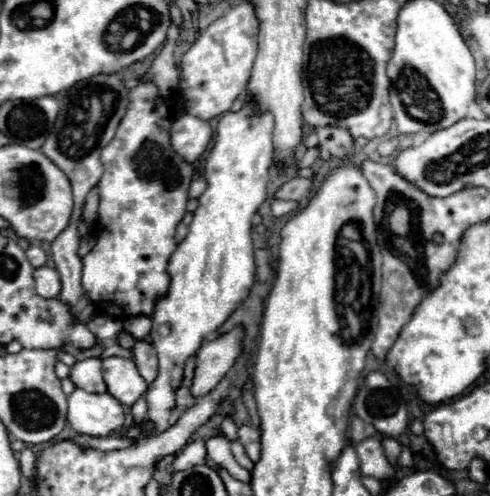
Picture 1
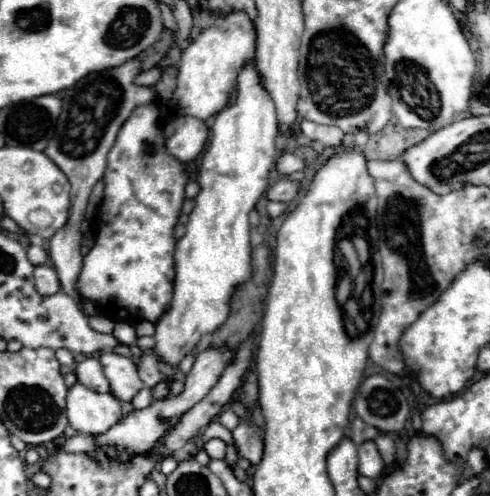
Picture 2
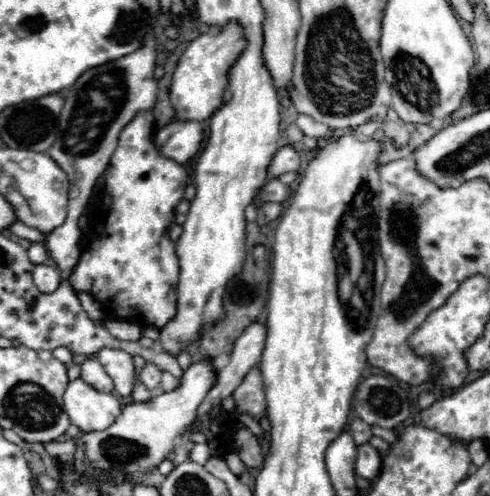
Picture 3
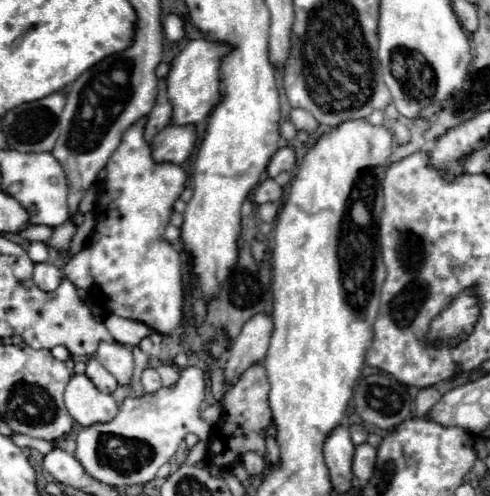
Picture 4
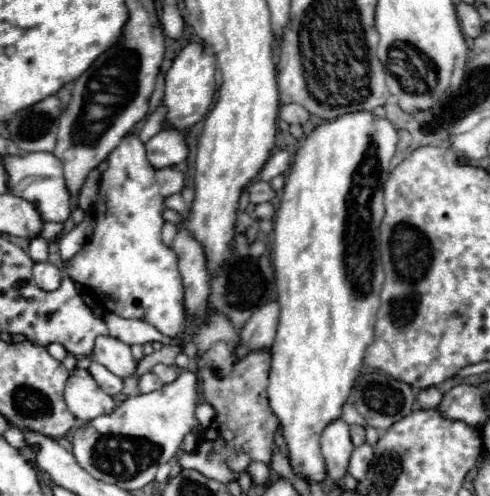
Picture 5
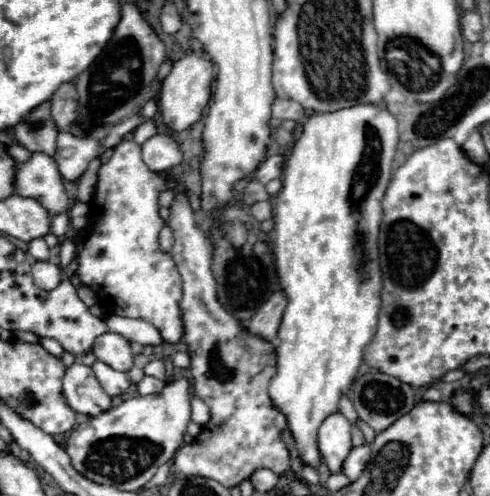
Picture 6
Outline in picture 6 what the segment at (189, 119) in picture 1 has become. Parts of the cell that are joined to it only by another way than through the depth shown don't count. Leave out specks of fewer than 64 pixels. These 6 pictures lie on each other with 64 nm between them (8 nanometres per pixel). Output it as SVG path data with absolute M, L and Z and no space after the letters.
M156 134L142 144L142 158L152 172L164 172L182 162L182 150L172 134Z

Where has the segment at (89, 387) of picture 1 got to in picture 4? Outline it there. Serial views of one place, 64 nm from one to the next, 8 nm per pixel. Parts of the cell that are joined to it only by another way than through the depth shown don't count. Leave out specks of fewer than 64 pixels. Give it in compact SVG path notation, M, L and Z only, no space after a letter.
M90 358L90 360L86 362L86 372L84 372L84 374L92 380L92 384L94 384L100 392L112 394L112 392L118 388L116 378L114 378L98 360L94 360L94 358Z

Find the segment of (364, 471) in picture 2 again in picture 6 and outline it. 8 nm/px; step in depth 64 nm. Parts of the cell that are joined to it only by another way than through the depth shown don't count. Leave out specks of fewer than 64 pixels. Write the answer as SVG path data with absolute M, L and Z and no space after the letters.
M368 444L352 448L350 456L344 462L344 474L350 480L358 480L362 476L362 472L364 472L364 466L366 466L368 460L370 460L370 446Z

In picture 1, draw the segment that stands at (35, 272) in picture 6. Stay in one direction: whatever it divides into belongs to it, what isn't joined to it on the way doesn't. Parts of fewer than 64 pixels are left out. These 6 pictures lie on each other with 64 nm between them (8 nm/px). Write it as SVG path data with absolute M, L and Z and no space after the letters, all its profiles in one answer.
M50 266L36 268L34 270L34 280L36 280L36 292L42 298L56 298L62 290L60 274L56 272L56 268L50 268Z

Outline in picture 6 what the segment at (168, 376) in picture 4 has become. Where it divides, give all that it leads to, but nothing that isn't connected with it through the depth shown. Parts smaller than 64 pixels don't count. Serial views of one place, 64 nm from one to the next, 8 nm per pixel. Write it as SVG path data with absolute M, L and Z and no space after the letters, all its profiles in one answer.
M162 360L150 362L150 364L144 368L144 374L156 376L156 378L160 378L160 380L168 380L168 374L166 374L166 368L164 368L164 362L162 362Z

